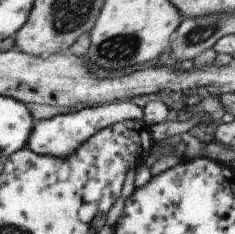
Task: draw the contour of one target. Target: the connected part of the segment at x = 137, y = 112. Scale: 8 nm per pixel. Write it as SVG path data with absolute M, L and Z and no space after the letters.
M117 101L109 104L102 104L87 107L80 111L69 112L64 115L55 115L51 119L35 121L31 127L31 135L27 137L27 148L37 155L47 155L49 157L69 157L75 153L75 149L81 143L87 141L88 137L95 135L99 129L105 129L113 123L121 121L141 120L143 111L140 106L133 105L129 101Z

